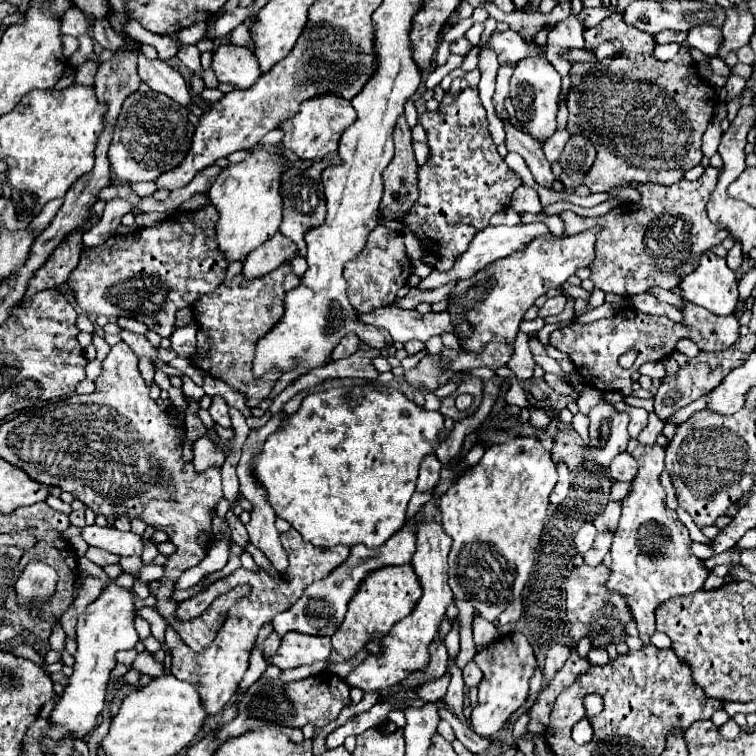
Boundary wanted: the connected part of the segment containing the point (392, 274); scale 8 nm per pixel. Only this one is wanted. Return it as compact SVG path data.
M378 225L370 233L364 251L344 269L344 277L348 281L348 299L358 313L370 313L378 307L386 307L396 299L398 289L406 285L410 273L412 261L406 257L404 237L384 225Z

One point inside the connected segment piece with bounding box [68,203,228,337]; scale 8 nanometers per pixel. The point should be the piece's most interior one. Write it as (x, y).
(138, 275)

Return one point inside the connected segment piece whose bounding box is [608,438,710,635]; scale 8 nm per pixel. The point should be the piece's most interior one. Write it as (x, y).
(652, 561)

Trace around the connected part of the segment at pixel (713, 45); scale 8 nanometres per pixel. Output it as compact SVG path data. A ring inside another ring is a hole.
M696 25L694 29L690 29L686 43L700 49L704 55L716 55L718 53L718 43L722 39L720 29L710 27L710 25Z

